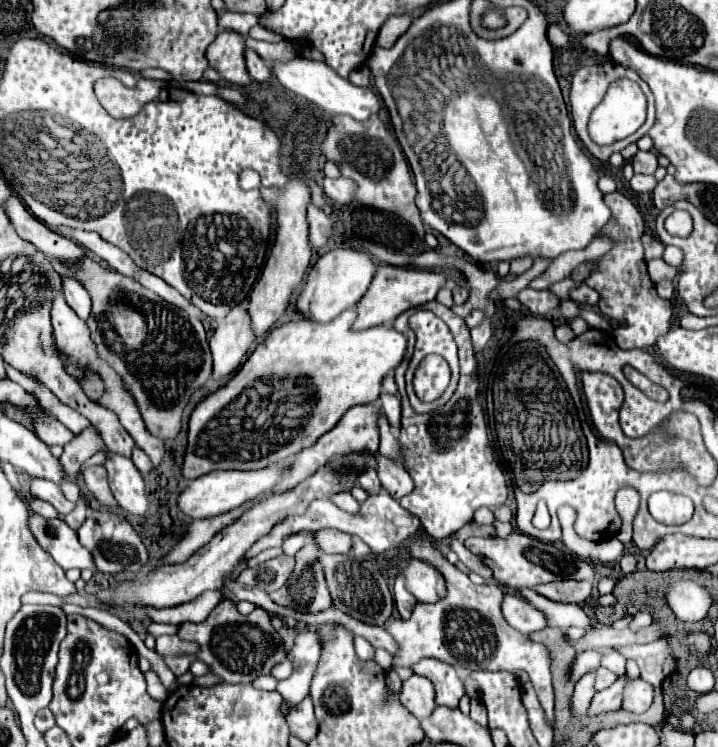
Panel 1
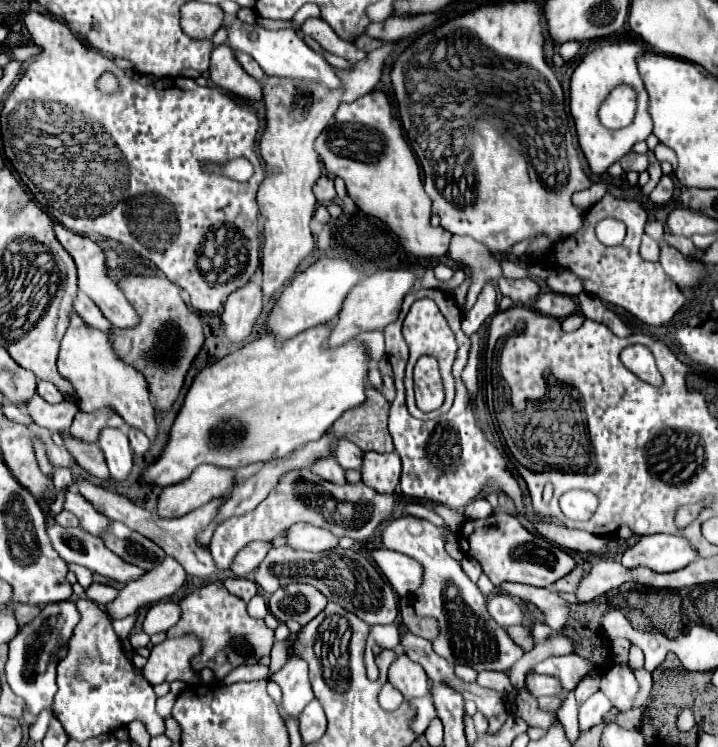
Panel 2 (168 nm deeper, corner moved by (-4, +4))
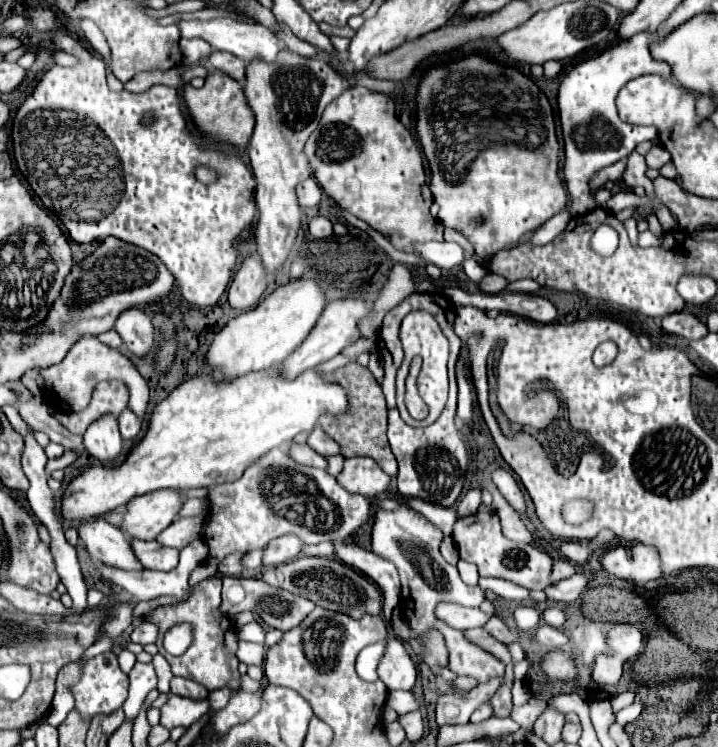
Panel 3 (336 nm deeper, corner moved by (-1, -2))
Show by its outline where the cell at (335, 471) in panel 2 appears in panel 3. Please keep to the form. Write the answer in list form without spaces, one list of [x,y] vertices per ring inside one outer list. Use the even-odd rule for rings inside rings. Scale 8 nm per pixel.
[[[291,444],[289,454],[291,454],[291,458],[293,458],[297,464],[301,464],[301,466],[313,466],[313,468],[327,470],[327,460],[321,458],[317,452],[313,452],[309,446]]]

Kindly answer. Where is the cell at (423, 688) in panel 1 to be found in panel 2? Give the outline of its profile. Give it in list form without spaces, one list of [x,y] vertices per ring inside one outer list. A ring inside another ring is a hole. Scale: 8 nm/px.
[[[398,652],[396,660],[392,662],[388,670],[388,682],[400,690],[404,698],[420,698],[430,692],[430,682],[424,674],[424,668],[412,662],[404,652]]]

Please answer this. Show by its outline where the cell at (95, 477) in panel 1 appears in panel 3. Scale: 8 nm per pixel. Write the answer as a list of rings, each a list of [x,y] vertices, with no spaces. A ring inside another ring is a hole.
[[[21,382],[15,384],[15,392],[19,394],[15,408],[19,410],[21,418],[29,424],[29,428],[45,432],[51,442],[61,444],[65,450],[73,450],[77,454],[87,452],[81,436],[75,436],[75,434],[67,432],[65,426],[59,420],[49,416],[49,406],[45,404],[43,396],[33,396]]]

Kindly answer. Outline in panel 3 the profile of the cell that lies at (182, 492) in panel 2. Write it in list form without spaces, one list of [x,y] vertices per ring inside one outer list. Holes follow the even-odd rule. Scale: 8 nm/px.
[[[157,490],[151,494],[143,494],[127,504],[127,512],[119,528],[129,536],[153,540],[175,518],[179,518],[179,510],[183,508],[183,504],[185,496],[179,490]]]

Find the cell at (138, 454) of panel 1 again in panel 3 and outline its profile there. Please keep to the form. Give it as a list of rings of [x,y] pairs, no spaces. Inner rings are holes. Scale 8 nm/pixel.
[[[129,408],[119,416],[119,430],[123,440],[135,440],[139,436],[141,422],[137,420],[137,416],[133,416],[133,412],[129,412]]]

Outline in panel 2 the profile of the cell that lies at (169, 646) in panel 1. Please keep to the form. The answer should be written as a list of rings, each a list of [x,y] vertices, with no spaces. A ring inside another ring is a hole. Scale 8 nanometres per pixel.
[[[192,636],[166,638],[154,646],[144,666],[144,678],[154,686],[162,682],[182,680],[186,684],[198,684],[200,676],[192,672],[190,658],[200,650],[200,642]]]

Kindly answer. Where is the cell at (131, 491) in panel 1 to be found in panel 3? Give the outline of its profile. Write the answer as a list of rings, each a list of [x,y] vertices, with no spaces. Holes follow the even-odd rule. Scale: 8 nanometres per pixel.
[[[103,416],[101,420],[93,422],[83,434],[83,440],[87,452],[97,460],[101,460],[103,464],[113,466],[119,462],[123,440],[119,434],[117,420],[113,420],[113,416]]]

